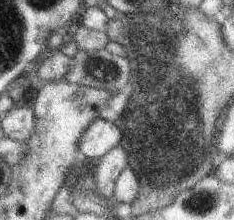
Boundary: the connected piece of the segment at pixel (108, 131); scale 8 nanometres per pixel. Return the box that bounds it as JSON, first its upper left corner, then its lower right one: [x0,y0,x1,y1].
[78,117,121,160]

